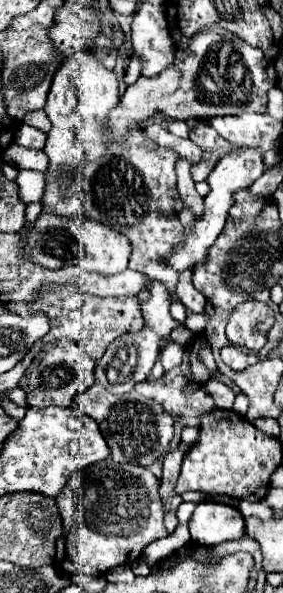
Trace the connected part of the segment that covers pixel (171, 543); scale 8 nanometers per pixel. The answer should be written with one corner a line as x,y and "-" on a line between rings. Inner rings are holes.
179,524
176,531
170,537
164,539
156,539
154,543
150,543
150,547
142,553
142,557
152,565
162,561
164,557
172,555
174,551
178,551
182,545
186,545
190,541
190,533
188,533
188,526

